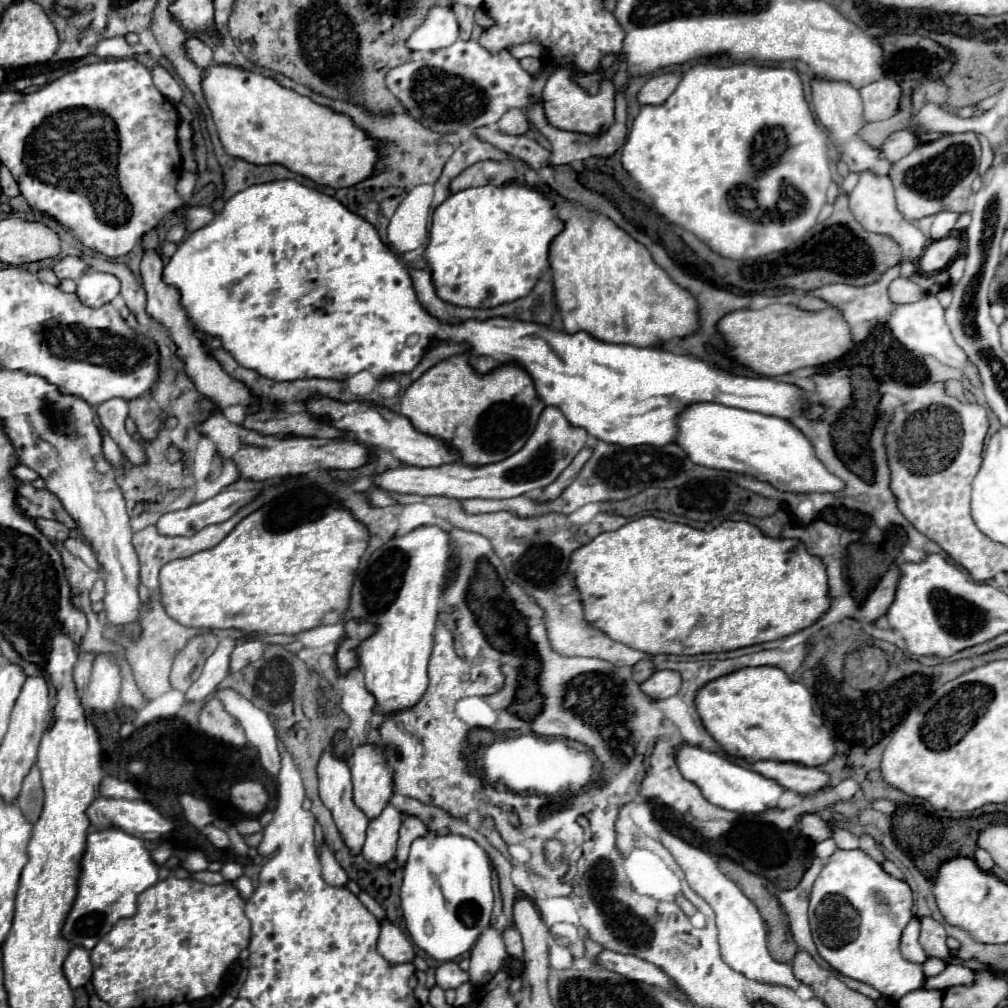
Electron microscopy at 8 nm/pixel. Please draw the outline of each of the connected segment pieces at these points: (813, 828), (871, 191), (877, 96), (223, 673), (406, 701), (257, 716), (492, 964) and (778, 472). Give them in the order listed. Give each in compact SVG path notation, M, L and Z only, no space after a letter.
M806 814L800 820L800 832L806 834L812 842L822 842L826 838L832 838L832 828L826 820L822 820L818 814Z
M860 174L860 182L858 186L848 194L850 196L850 210L854 214L854 218L868 230L868 232L880 232L880 234L888 234L896 242L901 243L903 262L916 262L924 248L926 248L926 236L916 228L916 224L904 220L904 216L898 212L896 208L896 198L894 198L894 188L890 178L878 178L874 174Z
M884 78L880 82L872 82L870 86L864 86L860 90L860 96L864 100L866 122L878 122L892 118L898 112L902 90L896 80Z
M236 638L220 640L216 652L206 660L200 678L186 692L186 702L202 704L208 696L214 694L214 690L220 686L220 682L230 674L230 654L236 648L236 644L238 644Z
M418 526L412 532L392 538L380 546L368 560L366 568L356 576L350 600L350 618L372 620L378 630L374 636L360 644L360 668L364 672L366 690L374 696L376 714L396 714L416 706L426 688L428 676L426 666L434 646L434 626L438 618L438 604L442 596L442 586L448 576L450 562L450 536L440 526Z
M218 688L216 698L222 702L224 710L234 716L246 732L246 740L258 750L264 770L274 776L278 774L278 748L276 748L276 730L268 720L266 712L256 708L234 688Z
M492 924L480 934L478 942L472 948L470 960L470 984L480 988L500 970L502 962L506 960L506 948L502 942L502 932Z
M702 402L688 406L680 414L678 428L676 442L694 464L744 474L794 494L840 492L846 486L844 480L828 472L828 468L816 458L810 440L788 420Z

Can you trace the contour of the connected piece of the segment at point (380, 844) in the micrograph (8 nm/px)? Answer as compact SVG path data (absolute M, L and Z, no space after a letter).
M386 804L382 814L368 822L362 856L370 864L382 866L394 858L400 824L402 824L402 812L396 810L392 804Z

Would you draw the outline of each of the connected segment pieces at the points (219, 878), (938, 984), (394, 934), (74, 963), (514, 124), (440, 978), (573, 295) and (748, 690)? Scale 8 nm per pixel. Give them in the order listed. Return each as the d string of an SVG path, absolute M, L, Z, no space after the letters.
M196 872L196 874L192 874L196 880L200 880L200 882L204 882L204 884L224 884L226 880L224 880L224 876L220 874L220 872Z
M950 964L942 974L924 980L924 986L922 986L922 988L944 992L944 990L950 988L950 986L958 986L958 984L966 984L966 986L968 986L968 984L972 984L972 982L974 982L974 972L972 972L970 968Z
M384 920L380 924L380 938L378 938L378 952L382 958L386 958L390 964L402 964L412 962L414 950L410 940L402 934L398 926L394 926L390 920Z
M74 946L64 962L64 974L72 988L82 988L92 978L90 952L82 946Z
M510 108L498 120L498 130L502 130L504 134L526 134L528 128L530 128L530 122L524 116L524 110L520 110L520 108Z
M444 962L436 970L436 984L440 988L458 988L468 982L468 972L464 972L456 962Z
M568 200L556 202L556 210L560 220L564 220L566 228L554 238L550 246L550 268L554 274L556 304L560 308L564 330L568 334L576 334L584 330L592 338L602 342L654 348L658 344L670 342L672 338L686 338L700 330L696 298L686 288L678 286L652 260L652 254L646 250L646 246L634 242L630 234L614 226L610 218L606 218L596 210L590 210L590 216L582 218L584 206L578 206Z
M758 666L726 674L714 682L708 682L698 692L698 714L708 734L734 758L746 758L748 764L760 760L794 762L800 766L822 766L836 754L834 736L826 728L824 720L812 708L812 696L800 682L790 680L782 670L774 666Z

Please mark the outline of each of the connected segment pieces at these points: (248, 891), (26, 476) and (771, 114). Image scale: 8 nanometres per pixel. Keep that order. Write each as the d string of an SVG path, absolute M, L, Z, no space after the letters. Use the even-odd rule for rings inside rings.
M240 876L240 878L232 880L230 884L238 890L238 894L240 894L244 900L248 900L248 898L252 896L252 892L254 892L254 886L252 886L252 882L250 882L248 876Z
M18 464L18 466L14 468L14 476L16 476L20 482L34 482L36 478L40 478L34 470L30 470L30 468L24 466L24 464Z
M714 54L714 55L712 55L712 56L706 56L706 58L704 58L704 59L694 59L694 60L692 60L692 61L690 61L690 62L686 62L686 63L691 63L691 67L692 67L692 68L691 68L691 67L690 67L690 70L688 70L688 72L686 72L686 74L684 74L684 76L682 76L682 82L680 82L680 84L678 84L678 88L676 88L676 90L674 90L674 94L672 94L672 96L670 96L670 98L668 98L668 100L666 100L666 102L664 102L664 104L660 104L660 106L652 106L652 104L646 104L646 106L642 106L642 108L640 108L640 114L638 114L638 116L636 116L636 120L634 120L634 124L632 124L632 130L630 130L630 134L628 134L628 138L626 138L626 144L624 144L624 146L622 146L622 166L624 166L624 168L626 168L626 170L628 170L628 174L630 174L630 176L632 176L632 178L634 178L634 180L636 180L636 182L638 182L638 186L640 186L640 188L642 188L642 190L644 190L644 192L646 192L646 194L648 194L648 196L650 196L650 198L652 198L652 200L654 200L654 202L656 202L656 210L658 210L658 212L660 212L660 214L662 214L662 216L664 216L664 218L666 218L666 220L670 220L670 222L672 222L672 224L676 224L676 226L680 226L680 228L684 228L684 230L688 230L688 232L692 232L692 234L694 234L694 236L698 236L698 238L700 238L700 240L702 240L702 242L704 242L704 244L708 244L708 246L710 246L710 248L712 248L712 250L714 250L714 252L716 252L716 254L720 254L720 256L724 256L724 258L730 258L730 260L750 260L750 258L760 258L760 256L766 256L766 254L772 254L772 252L783 252L783 251L784 251L784 248L788 248L788 247L789 247L789 246L790 246L790 245L792 245L792 244L796 244L796 242L802 242L802 239L801 239L801 238L803 238L803 236L804 236L804 234L806 234L806 232L808 232L808 230L810 230L810 228L812 228L812 226L814 226L814 224L816 224L816 218L818 218L818 214L820 214L820 210L822 210L822 206L824 206L824 204L826 204L826 190L828 190L828 186L830 186L830 160L828 160L828 134L826 134L826 132L824 132L824 130L822 130L822 128L820 128L820 126L818 126L818 124L816 124L816 120L814 120L814 116L812 116L812 112L810 112L810 106L808 106L808 102L806 102L806 96L804 96L804 86L802 86L802 80L800 80L800 76L798 76L798 72L796 72L796 70L792 70L792 68L768 68L768 66L758 66L758 64L739 64L739 63L740 63L740 62L738 62L738 61L734 61L734 60L733 60L733 59L732 59L732 58L731 58L731 57L730 57L730 56L728 56L728 55L721 55L721 54L718 54L718 56L716 56L716 54ZM710 57L714 57L714 60L715 60L715 61L716 61L716 64L718 64L718 65L719 65L719 66L716 66L716 64L712 64L712 62L706 62L706 60L707 60L707 59L708 59L708 58L710 58Z

